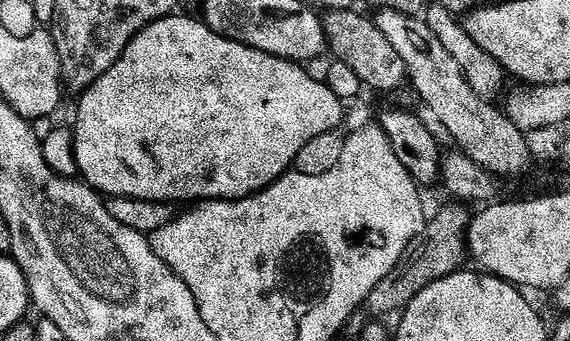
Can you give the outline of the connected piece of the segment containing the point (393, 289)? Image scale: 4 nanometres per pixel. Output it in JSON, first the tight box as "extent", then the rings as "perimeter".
{"extent":[366,202,470,318],"perimeter":[[[452,202],[449,208],[444,208],[436,217],[429,219],[424,228],[406,246],[398,266],[374,286],[374,290],[368,296],[366,312],[372,318],[388,318],[391,312],[403,313],[405,308],[426,290],[434,282],[446,278],[450,274],[461,271],[465,267],[464,260],[468,256],[468,225],[470,223],[470,212],[460,202]]]}

